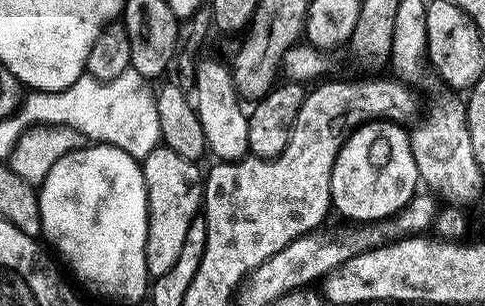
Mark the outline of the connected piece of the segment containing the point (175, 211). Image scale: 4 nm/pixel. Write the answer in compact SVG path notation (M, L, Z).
M158 145L149 156L141 160L143 179L147 185L147 243L145 244L145 264L148 275L152 279L165 276L173 264L177 264L177 256L181 256L181 248L185 245L185 235L189 233L189 224L200 213L203 205L204 175L194 161L185 156L177 156L173 148Z

